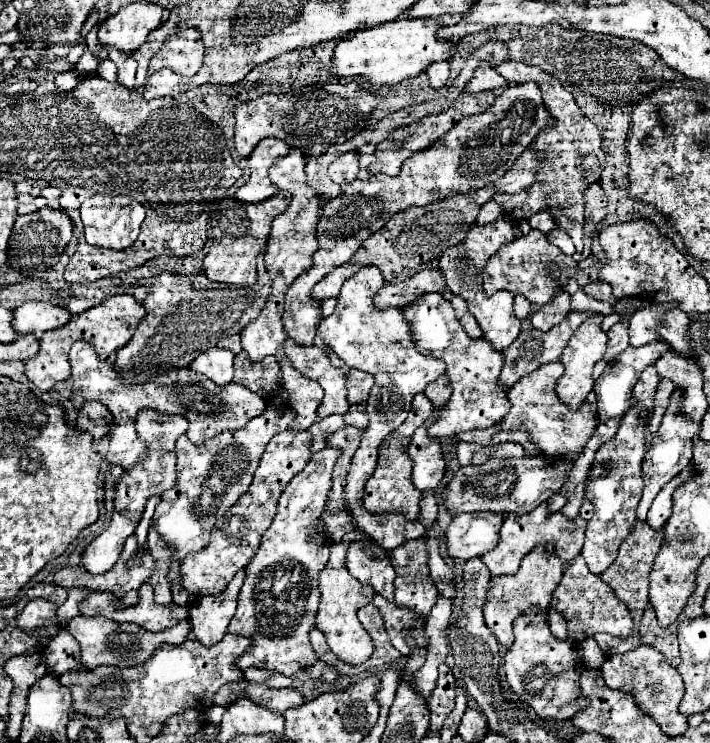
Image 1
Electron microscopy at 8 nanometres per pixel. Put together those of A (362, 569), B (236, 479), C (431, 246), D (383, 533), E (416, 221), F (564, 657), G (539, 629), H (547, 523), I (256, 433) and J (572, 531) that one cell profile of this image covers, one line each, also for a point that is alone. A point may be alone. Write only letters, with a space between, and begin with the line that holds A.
A
B I
C E
D
F G
H J

